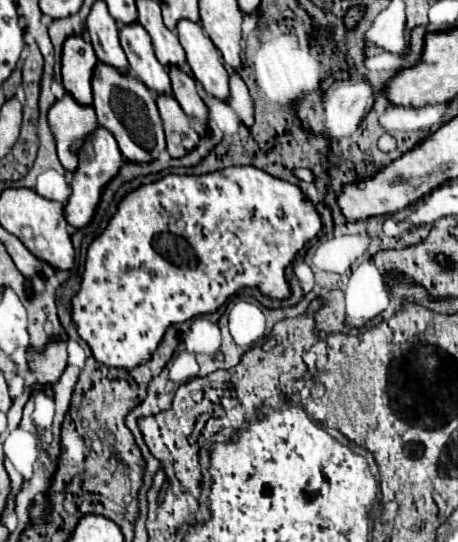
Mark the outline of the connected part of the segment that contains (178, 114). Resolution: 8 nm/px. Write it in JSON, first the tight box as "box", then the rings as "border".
{"box":[157,94,199,158],"border":[[[157,94],[157,106],[165,126],[169,154],[173,158],[185,156],[199,140],[199,136],[193,134],[189,128],[187,114],[181,110],[179,102],[171,94]]]}

